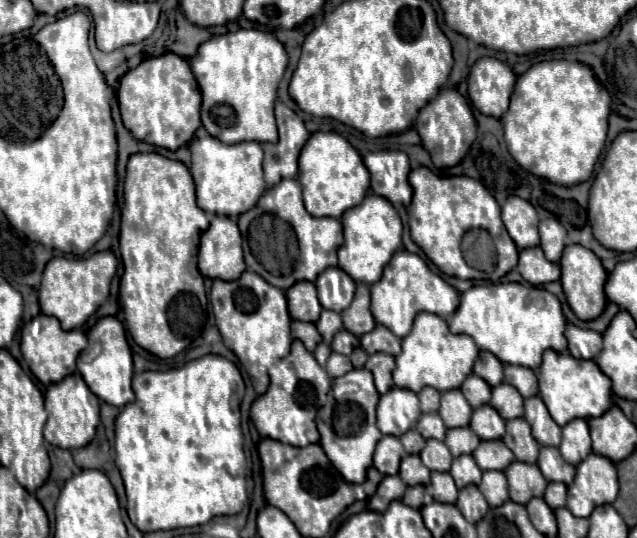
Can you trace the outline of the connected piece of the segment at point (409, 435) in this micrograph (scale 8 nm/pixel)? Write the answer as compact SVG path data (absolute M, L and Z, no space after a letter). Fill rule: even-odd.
M416 430L406 432L406 434L400 438L400 442L402 442L406 454L420 454L422 448L424 448L424 444L426 444L426 440L424 440Z

